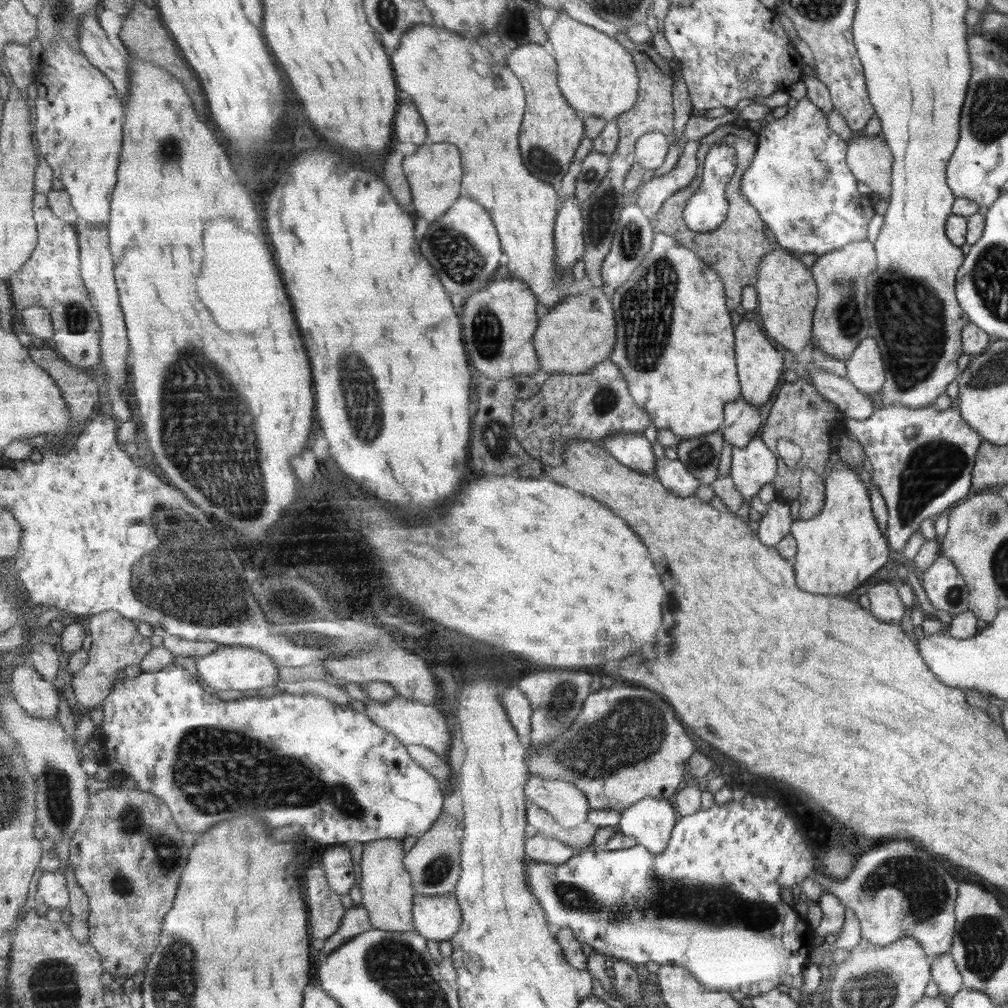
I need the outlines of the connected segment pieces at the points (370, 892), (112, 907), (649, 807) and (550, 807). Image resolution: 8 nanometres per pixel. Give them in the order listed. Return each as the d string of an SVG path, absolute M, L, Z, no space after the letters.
M381 840L367 843L364 848L364 861L360 875L362 907L367 910L375 929L404 933L415 931L413 910L416 890L413 888L412 875L405 867L403 842Z
M110 786L90 795L88 817L70 843L69 862L89 898L90 943L102 954L111 976L135 978L148 969L187 858L183 831L167 803L156 794Z
M647 797L621 813L619 832L635 838L653 855L669 848L680 815L667 799Z
M532 775L525 794L537 806L548 810L565 828L577 828L588 821L591 809L589 799L572 782Z

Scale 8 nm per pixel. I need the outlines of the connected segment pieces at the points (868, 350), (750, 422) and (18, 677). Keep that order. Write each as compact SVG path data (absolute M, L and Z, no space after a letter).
M867 335L852 350L845 362L846 380L865 396L881 390L884 384L883 361L874 338Z
M736 400L728 402L724 406L724 419L720 429L724 432L725 442L728 442L732 447L743 448L755 436L755 432L761 426L761 418L757 414L757 410L753 406L749 406L748 402Z
M31 661L17 666L10 680L13 696L30 715L40 719L57 719L60 695L51 681L45 680Z

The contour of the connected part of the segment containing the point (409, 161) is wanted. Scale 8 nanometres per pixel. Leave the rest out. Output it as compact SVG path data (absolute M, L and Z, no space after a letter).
M425 144L418 147L411 156L404 157L403 168L412 188L415 210L419 216L427 218L429 222L439 220L445 216L445 212L455 204L459 194L463 191L463 164L461 164L461 152L453 144Z

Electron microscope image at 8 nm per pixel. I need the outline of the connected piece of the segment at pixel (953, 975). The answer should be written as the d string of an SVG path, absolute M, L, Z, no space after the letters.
M949 953L931 956L928 963L932 982L935 983L941 995L952 997L962 989L959 972Z

